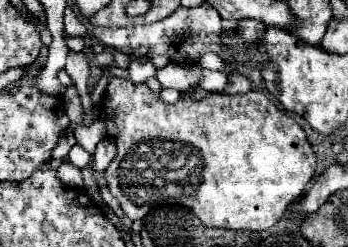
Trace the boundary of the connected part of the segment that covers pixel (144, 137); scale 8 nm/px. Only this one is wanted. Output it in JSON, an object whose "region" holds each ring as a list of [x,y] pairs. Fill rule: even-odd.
{"region":[[[112,79],[106,87],[104,105],[112,107],[112,117],[108,115],[106,123],[112,125],[110,135],[118,145],[118,155],[106,169],[108,189],[132,221],[144,219],[154,205],[178,203],[190,207],[206,227],[264,231],[282,219],[286,207],[304,193],[308,181],[316,173],[316,155],[302,127],[260,91],[244,95],[210,95],[202,101],[180,99],[168,105],[144,83]]]}

